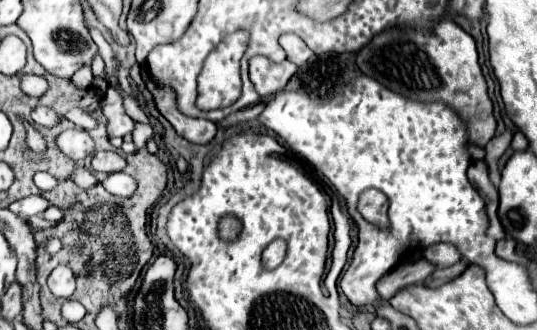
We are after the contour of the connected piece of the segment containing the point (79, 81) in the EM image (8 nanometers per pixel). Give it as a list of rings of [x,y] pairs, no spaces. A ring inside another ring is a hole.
[[[79,68],[79,70],[77,70],[77,74],[71,78],[71,82],[73,82],[75,86],[79,86],[79,88],[89,88],[91,80],[93,80],[91,68]]]

